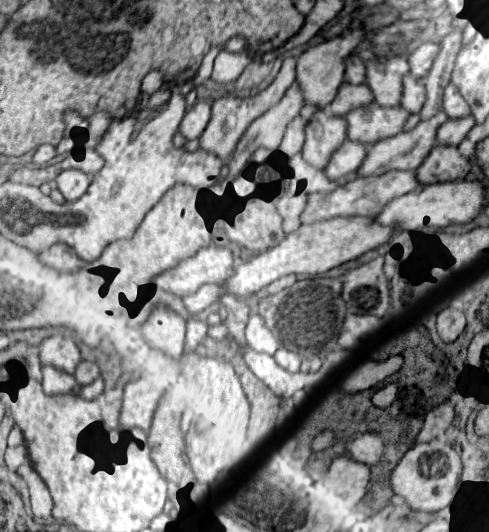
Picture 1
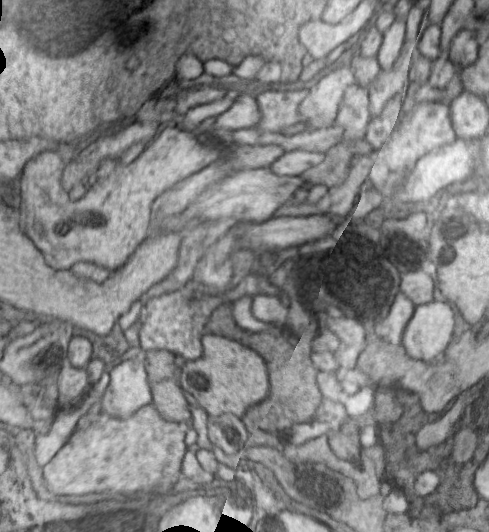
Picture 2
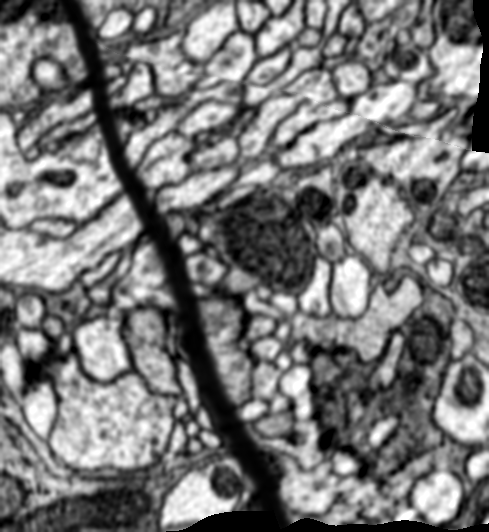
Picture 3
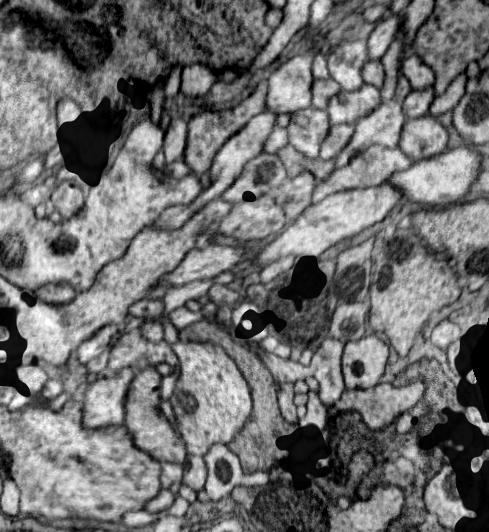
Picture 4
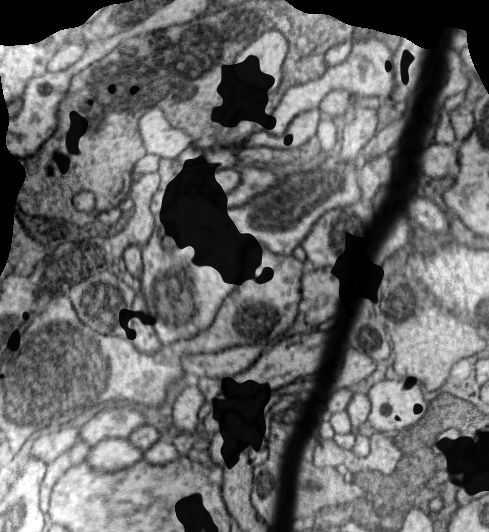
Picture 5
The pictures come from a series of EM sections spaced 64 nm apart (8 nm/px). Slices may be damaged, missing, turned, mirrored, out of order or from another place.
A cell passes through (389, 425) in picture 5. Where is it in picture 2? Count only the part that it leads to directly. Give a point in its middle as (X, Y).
(429, 332)

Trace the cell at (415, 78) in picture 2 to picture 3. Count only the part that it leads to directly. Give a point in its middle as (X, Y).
(311, 37)

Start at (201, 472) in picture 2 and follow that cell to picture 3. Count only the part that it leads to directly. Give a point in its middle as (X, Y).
(179, 438)

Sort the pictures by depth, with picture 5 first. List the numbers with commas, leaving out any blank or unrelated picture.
5, 1, 4, 3, 2

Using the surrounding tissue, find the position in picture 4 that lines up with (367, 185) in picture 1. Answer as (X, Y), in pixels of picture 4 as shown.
(360, 165)

